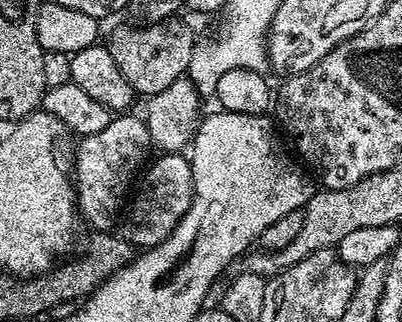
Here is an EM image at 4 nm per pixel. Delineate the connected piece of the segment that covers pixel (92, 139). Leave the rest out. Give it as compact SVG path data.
M131 114L113 117L104 130L83 137L75 149L76 206L95 231L111 231L117 225L141 169L142 156L152 146L145 119Z

